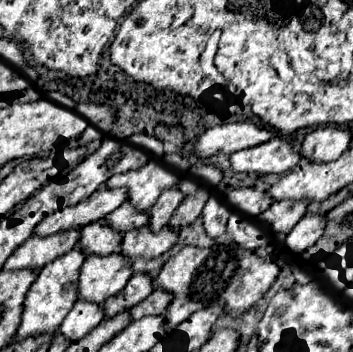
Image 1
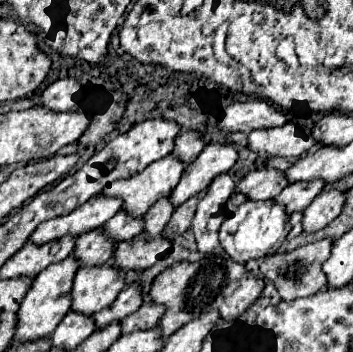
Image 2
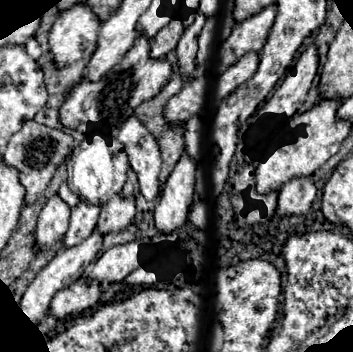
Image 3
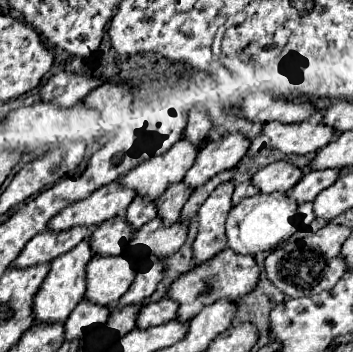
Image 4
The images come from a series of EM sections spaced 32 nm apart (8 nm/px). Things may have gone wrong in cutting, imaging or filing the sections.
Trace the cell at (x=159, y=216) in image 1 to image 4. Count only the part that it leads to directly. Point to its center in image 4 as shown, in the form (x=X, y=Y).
(x=170, y=205)

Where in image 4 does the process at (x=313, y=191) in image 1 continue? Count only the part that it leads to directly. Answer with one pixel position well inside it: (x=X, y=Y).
(x=346, y=150)

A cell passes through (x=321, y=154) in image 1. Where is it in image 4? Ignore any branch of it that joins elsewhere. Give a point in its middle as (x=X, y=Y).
(x=345, y=116)

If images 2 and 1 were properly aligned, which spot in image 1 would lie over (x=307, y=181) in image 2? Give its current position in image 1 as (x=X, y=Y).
(x=295, y=197)

